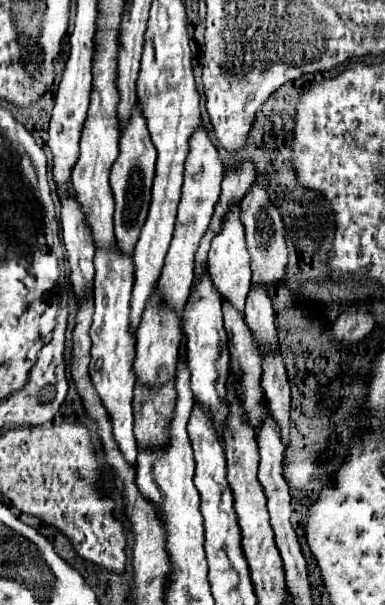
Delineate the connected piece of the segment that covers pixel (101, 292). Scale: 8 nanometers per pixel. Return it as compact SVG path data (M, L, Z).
M118 248L114 250L96 250L94 256L94 322L90 328L92 348L90 348L90 378L92 386L98 392L102 406L110 418L114 440L126 458L126 462L136 468L138 446L132 432L132 390L134 390L134 338L128 330L128 314L130 314L130 294L134 284L132 256L122 254Z

